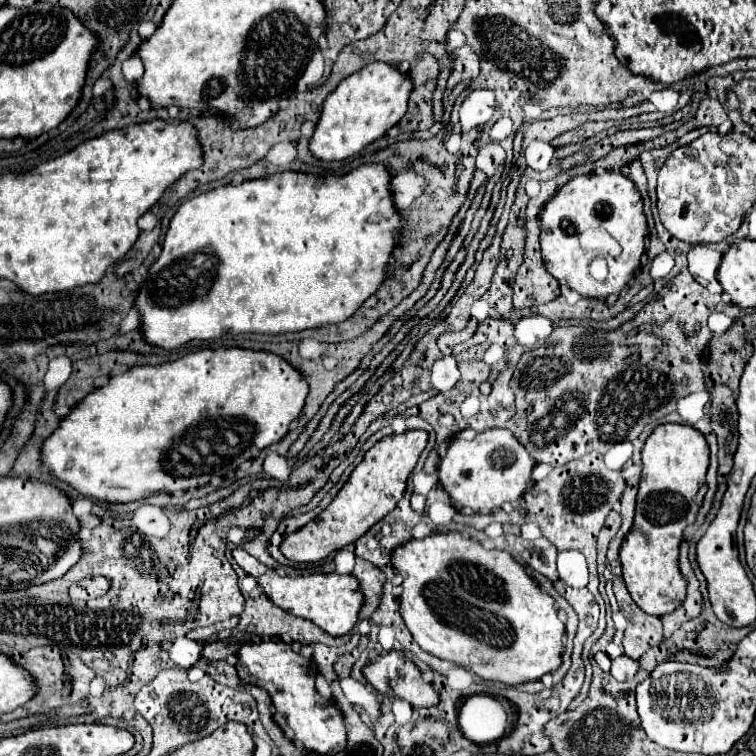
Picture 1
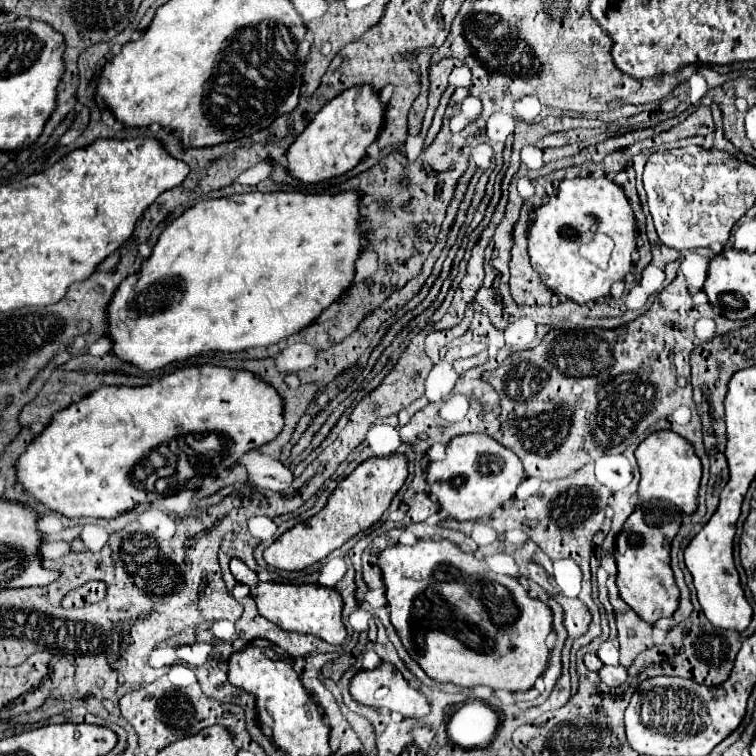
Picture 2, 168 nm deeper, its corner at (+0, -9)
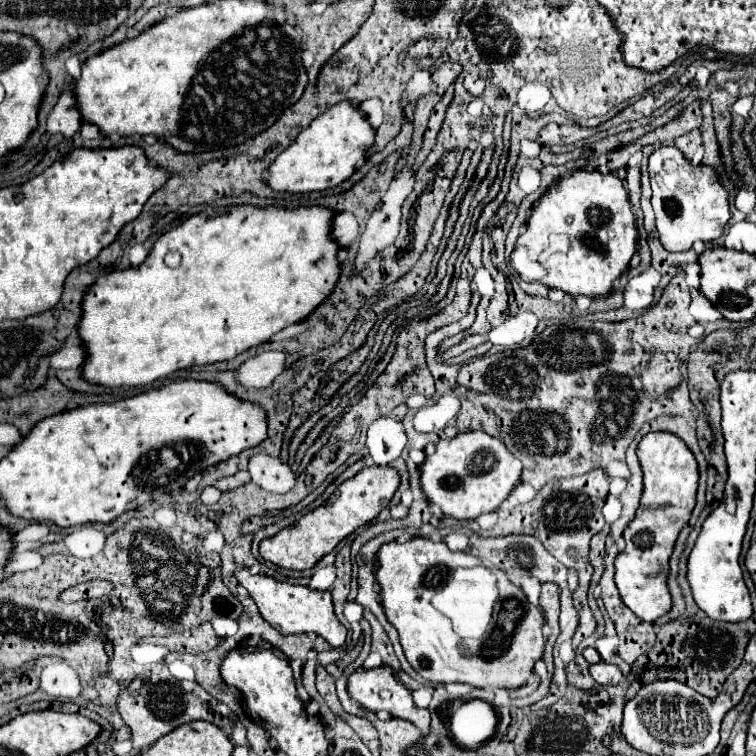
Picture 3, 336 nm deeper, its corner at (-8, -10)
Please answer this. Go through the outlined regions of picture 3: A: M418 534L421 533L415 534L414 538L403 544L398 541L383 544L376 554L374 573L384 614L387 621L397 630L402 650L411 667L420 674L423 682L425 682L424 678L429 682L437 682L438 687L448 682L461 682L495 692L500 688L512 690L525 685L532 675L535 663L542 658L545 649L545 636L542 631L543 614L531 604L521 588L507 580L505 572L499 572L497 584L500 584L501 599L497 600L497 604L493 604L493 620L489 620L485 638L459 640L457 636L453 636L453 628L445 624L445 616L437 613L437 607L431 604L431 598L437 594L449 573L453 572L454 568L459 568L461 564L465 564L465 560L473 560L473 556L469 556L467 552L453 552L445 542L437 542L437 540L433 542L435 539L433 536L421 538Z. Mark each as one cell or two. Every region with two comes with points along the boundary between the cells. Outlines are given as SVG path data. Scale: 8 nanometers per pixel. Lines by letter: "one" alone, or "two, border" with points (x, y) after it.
A: one

